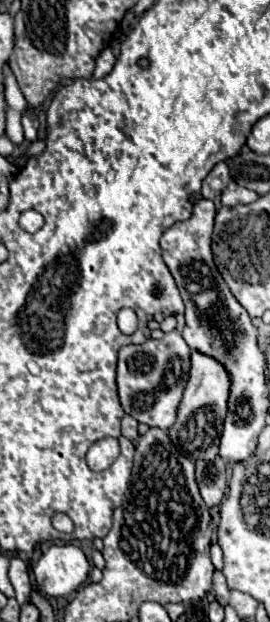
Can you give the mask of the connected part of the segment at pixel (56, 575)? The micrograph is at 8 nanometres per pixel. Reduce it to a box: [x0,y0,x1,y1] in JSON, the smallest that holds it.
[34,546,90,596]

